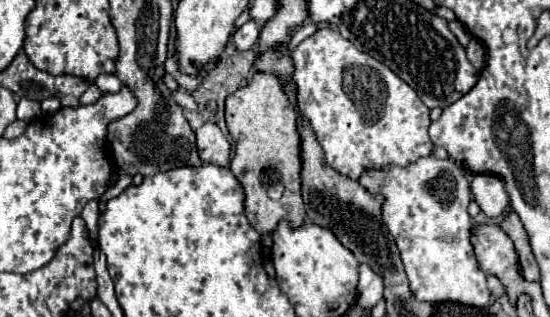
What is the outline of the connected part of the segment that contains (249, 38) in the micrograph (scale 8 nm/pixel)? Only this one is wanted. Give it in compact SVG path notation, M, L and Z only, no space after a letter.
M249 20L249 22L245 22L241 28L235 30L235 34L233 34L233 44L235 44L235 48L237 48L239 52L245 52L245 50L251 50L251 48L255 46L257 38L259 38L259 26L257 26L253 20Z

